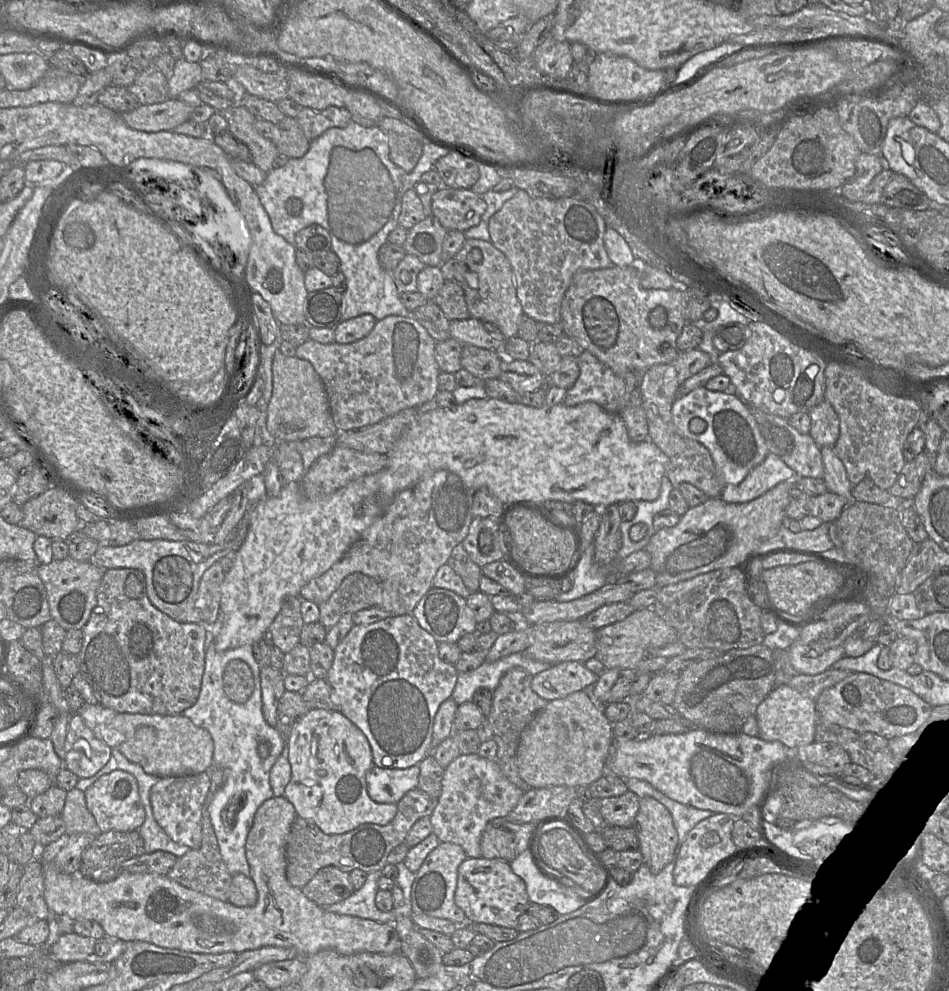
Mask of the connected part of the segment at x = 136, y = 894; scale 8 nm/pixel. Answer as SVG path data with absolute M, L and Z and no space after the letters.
M274 796L264 801L255 813L252 827L247 835L245 843L245 854L250 867L250 877L252 878L257 889L257 902L251 907L238 907L231 904L229 901L224 902L200 892L191 890L182 886L181 884L171 880L166 875L159 874L145 874L145 873L127 873L121 874L112 881L105 883L97 883L90 878L87 878L80 874L65 874L55 868L53 865L43 865L44 872L44 897L49 910L52 915L67 915L73 920L94 920L98 922L103 928L105 934L110 937L116 937L126 942L133 941L145 941L163 948L179 949L186 952L202 953L202 954L219 954L225 952L242 953L246 950L254 950L265 946L277 946L283 948L295 949L299 957L306 958L323 949L332 949L342 955L352 955L361 952L373 952L392 954L401 952L402 942L401 939L393 927L393 924L379 923L374 920L364 919L356 916L341 915L334 912L330 912L326 907L321 907L315 902L307 898L300 888L293 886L286 876L286 858L285 858L285 846L287 837L290 832L292 823L294 822L297 814L294 806L283 796Z

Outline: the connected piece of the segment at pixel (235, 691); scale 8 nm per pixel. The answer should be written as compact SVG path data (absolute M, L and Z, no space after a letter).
M232 659L227 663L222 675L222 688L230 701L236 704L248 701L254 691L254 681L244 661Z

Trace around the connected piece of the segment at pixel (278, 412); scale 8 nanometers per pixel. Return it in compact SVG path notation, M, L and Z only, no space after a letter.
M279 350L272 360L273 389L266 412L268 436L277 441L301 441L311 437L336 437L339 430L332 419L324 384L310 362L297 357L286 357Z

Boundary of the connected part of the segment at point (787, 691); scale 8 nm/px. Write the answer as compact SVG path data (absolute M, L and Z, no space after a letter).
M777 684L758 706L755 716L759 726L759 738L778 741L791 749L811 744L815 741L817 726L816 701L798 692L787 684Z

